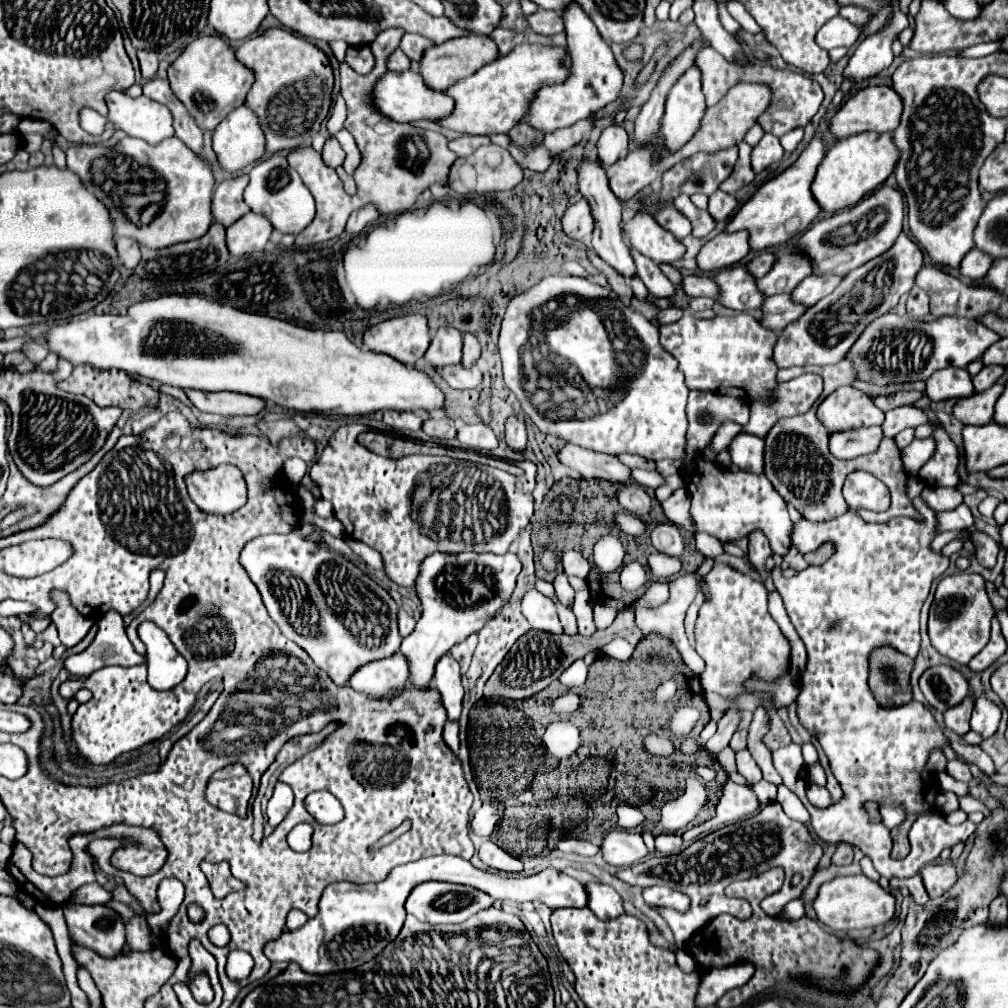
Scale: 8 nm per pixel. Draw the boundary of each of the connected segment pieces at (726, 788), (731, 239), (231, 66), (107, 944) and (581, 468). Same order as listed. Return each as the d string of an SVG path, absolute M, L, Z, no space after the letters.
M728 778L726 784L722 786L722 796L716 804L714 818L704 822L704 824L698 824L698 826L690 828L688 832L684 832L682 834L684 846L690 846L692 842L696 842L696 838L704 838L704 834L710 834L712 830L718 830L720 826L728 826L732 822L738 822L738 820L744 820L744 818L752 816L758 808L760 808L760 802L754 796L754 792Z
M718 234L702 246L696 256L696 266L700 272L718 272L734 266L748 254L748 234Z
M202 36L190 42L170 64L168 82L174 96L186 106L196 124L202 130L212 132L234 108L244 104L244 98L252 86L252 70L246 70L246 66L236 62L234 50L224 38Z
M66 902L62 906L70 940L90 948L102 958L114 958L124 948L124 922L106 906L84 906Z
M566 444L562 452L558 454L560 462L578 470L582 478L600 478L608 482L630 482L632 480L632 468L622 464L618 456L586 450L574 444Z

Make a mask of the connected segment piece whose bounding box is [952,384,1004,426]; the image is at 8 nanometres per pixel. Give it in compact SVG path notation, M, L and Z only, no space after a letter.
M994 384L992 388L960 398L954 408L952 414L954 418L958 418L962 424L970 424L970 426L984 426L988 422L992 422L992 412L994 412L994 404L998 400L998 396L1002 394L1004 386L1002 384Z

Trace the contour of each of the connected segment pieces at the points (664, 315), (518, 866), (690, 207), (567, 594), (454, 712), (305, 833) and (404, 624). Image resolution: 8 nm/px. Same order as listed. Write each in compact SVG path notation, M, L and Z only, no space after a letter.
M666 308L658 314L658 322L660 324L670 324L670 322L676 322L684 312L680 308Z
M484 842L478 850L480 860L500 872L510 872L510 874L518 874L522 872L522 862L514 856L510 856L508 852L504 852L502 848L498 848L494 842Z
M684 194L678 196L678 198L674 200L674 206L692 222L692 236L704 238L710 230L714 230L716 222L712 220L712 216L710 216L706 210L696 208L696 206L690 202L688 196L684 196Z
M558 574L554 580L554 588L556 588L556 596L560 600L562 606L572 608L574 604L574 588L568 584L568 576L566 574Z
M444 654L438 660L434 682L436 682L436 688L438 688L440 696L442 696L442 704L444 704L446 712L448 712L448 718L458 720L460 710L462 710L464 688L460 684L460 666L452 656Z
M309 824L296 825L287 836L287 842L295 852L307 852L312 845L313 828Z
M404 610L398 612L398 622L400 622L400 636L402 638L408 636L414 630L414 626L416 626L416 620L410 614L406 614Z

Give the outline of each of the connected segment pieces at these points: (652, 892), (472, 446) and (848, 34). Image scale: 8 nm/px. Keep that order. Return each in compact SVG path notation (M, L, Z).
M646 888L644 890L644 900L648 906L658 906L658 908L674 908L678 912L686 912L690 908L690 898L682 892L676 892L672 888Z
M466 424L458 430L458 448L488 454L496 446L498 446L498 440L496 440L494 432L490 430L490 426L484 426L484 424L470 426L470 424Z
M834 16L824 28L818 30L816 44L824 50L832 50L832 48L838 48L838 46L850 48L858 40L860 32L862 32L862 28L852 26L842 16Z

